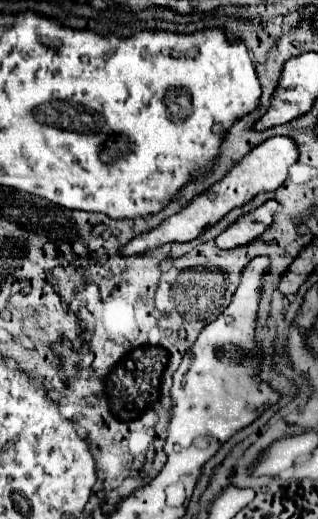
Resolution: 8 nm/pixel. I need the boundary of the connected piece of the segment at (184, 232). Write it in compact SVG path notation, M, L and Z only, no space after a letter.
M273 136L273 138L265 140L263 144L253 148L221 182L217 182L211 190L207 190L197 200L193 200L191 206L187 206L179 214L167 218L161 226L133 238L123 252L125 254L141 254L141 252L155 250L155 248L169 244L169 242L191 242L191 240L195 240L197 236L203 234L203 230L207 230L207 228L215 226L219 220L223 220L225 214L229 214L233 208L245 206L247 202L251 202L261 192L277 190L285 182L289 166L293 166L297 162L297 158L299 158L299 150L297 150L297 144L295 144L293 138Z

